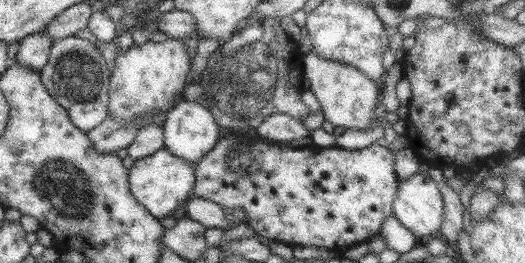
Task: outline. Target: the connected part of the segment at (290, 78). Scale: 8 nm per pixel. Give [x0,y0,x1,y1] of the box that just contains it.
[199,16,308,133]

